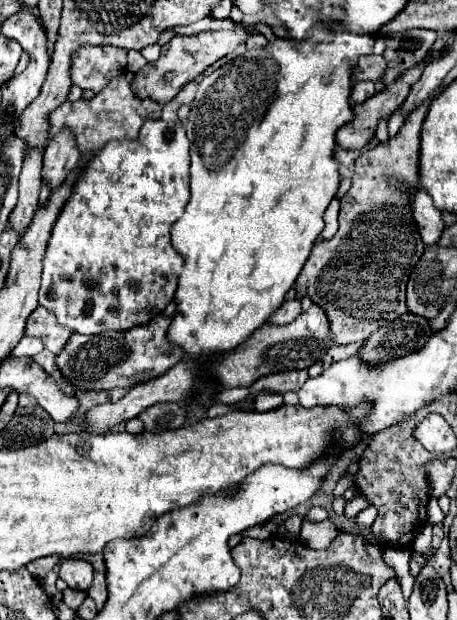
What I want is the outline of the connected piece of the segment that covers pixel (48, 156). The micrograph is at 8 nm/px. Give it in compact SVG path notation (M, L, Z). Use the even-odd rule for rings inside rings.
M61 132L55 136L55 140L49 142L45 156L43 156L43 170L41 170L41 180L47 184L49 192L55 192L63 186L65 178L69 176L71 170L77 168L81 160L79 150L75 144L71 144L71 134Z

